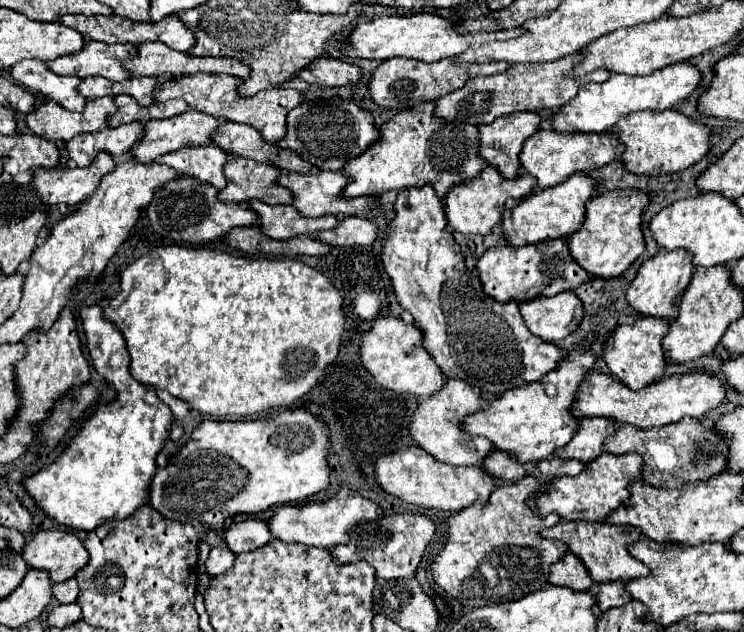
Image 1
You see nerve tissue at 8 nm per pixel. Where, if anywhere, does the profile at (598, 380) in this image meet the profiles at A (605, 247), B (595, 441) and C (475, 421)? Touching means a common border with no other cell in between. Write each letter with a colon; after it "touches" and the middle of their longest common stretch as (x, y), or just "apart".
A: apart
B: touches (599, 417)
C: touches (576, 394)

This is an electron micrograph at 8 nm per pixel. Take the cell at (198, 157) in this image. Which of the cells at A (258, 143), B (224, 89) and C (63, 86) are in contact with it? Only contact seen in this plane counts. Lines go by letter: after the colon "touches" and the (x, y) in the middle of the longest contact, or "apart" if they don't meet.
A: touches (221, 149)
B: apart
C: apart

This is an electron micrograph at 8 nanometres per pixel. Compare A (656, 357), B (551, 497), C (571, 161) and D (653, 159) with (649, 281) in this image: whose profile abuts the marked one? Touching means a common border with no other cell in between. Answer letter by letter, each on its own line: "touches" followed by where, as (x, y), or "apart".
A: touches (655, 317)
B: apart
C: apart
D: apart

